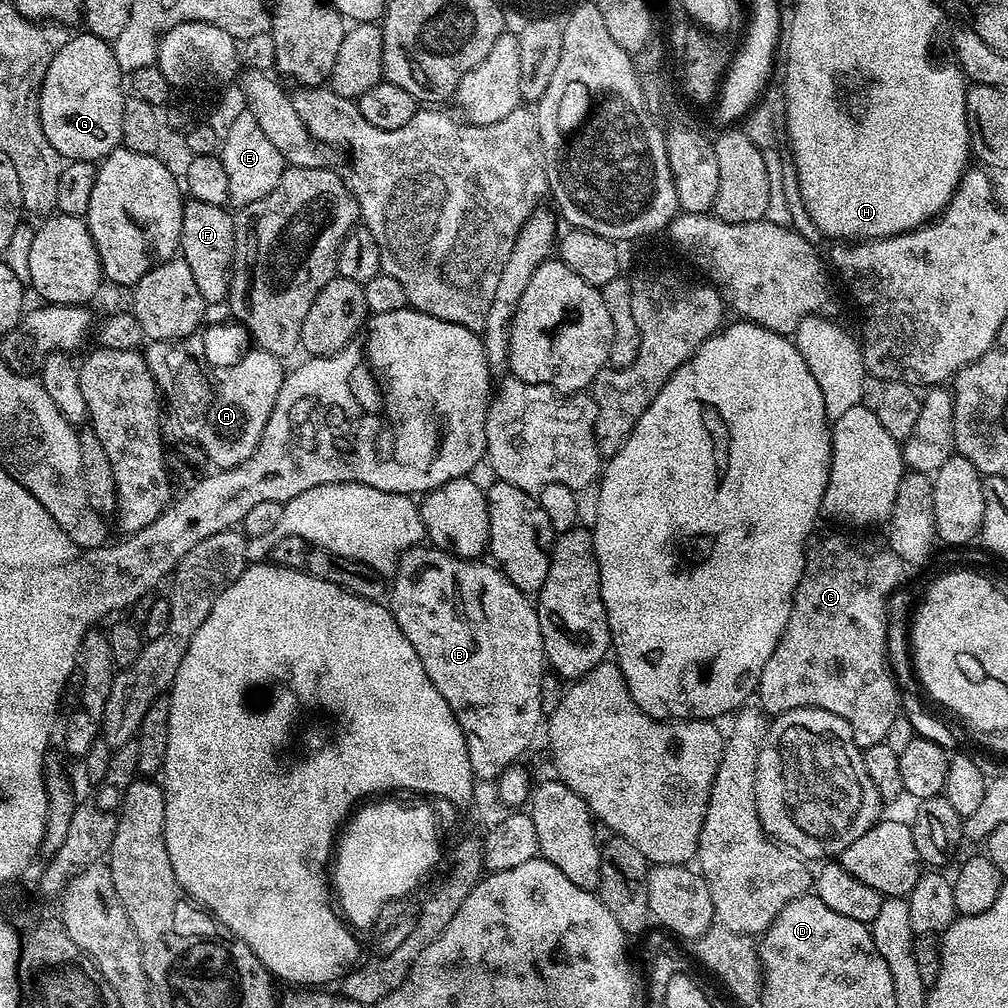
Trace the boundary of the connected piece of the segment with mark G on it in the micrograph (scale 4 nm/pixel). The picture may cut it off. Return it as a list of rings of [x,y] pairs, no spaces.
[[[93,32],[69,35],[66,46],[54,54],[40,91],[40,121],[50,146],[65,161],[99,162],[121,147],[122,106],[126,99],[126,76],[120,71],[113,45]]]

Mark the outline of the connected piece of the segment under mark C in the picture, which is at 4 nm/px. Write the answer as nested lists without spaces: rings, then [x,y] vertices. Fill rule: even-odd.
[[[847,531],[832,532],[829,536],[817,535],[815,538],[809,539],[804,550],[804,573],[796,587],[796,593],[792,599],[792,609],[790,610],[790,618],[786,622],[786,630],[782,634],[782,638],[778,642],[778,646],[774,646],[774,654],[770,654],[770,662],[766,662],[766,667],[762,669],[762,678],[760,679],[760,687],[758,689],[759,707],[763,709],[769,717],[775,718],[789,712],[795,708],[821,708],[822,710],[830,710],[830,714],[838,714],[838,718],[842,718],[850,726],[852,731],[852,740],[859,748],[866,749],[875,744],[883,744],[886,733],[890,731],[890,726],[894,723],[894,718],[901,715],[900,708],[901,689],[898,687],[891,667],[888,663],[888,621],[890,619],[890,611],[888,612],[888,599],[892,596],[892,591],[900,584],[900,579],[904,576],[906,565],[904,561],[898,558],[898,554],[894,554],[894,550],[889,548],[887,543],[876,540],[867,540],[864,536],[847,536]]]

